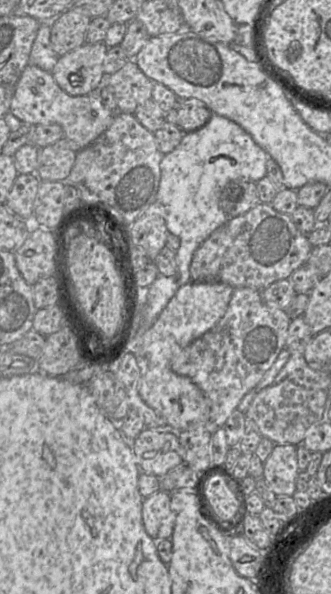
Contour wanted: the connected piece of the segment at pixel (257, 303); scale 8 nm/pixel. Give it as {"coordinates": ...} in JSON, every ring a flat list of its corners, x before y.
{"coordinates":[[235,288,218,323,174,357,170,369,188,377,209,400,208,425,222,427,241,399,261,380,284,349,291,320,285,310,267,303,261,291]]}

